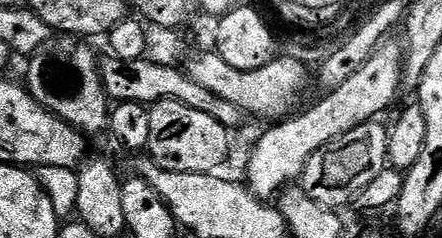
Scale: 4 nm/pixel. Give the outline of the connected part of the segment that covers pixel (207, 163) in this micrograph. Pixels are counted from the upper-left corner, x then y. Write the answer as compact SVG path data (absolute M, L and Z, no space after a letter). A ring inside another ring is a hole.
M159 100L149 108L149 113L151 138L147 152L163 170L213 174L228 158L230 129L215 122L211 114L203 114L203 110L191 110L191 106L178 100Z

